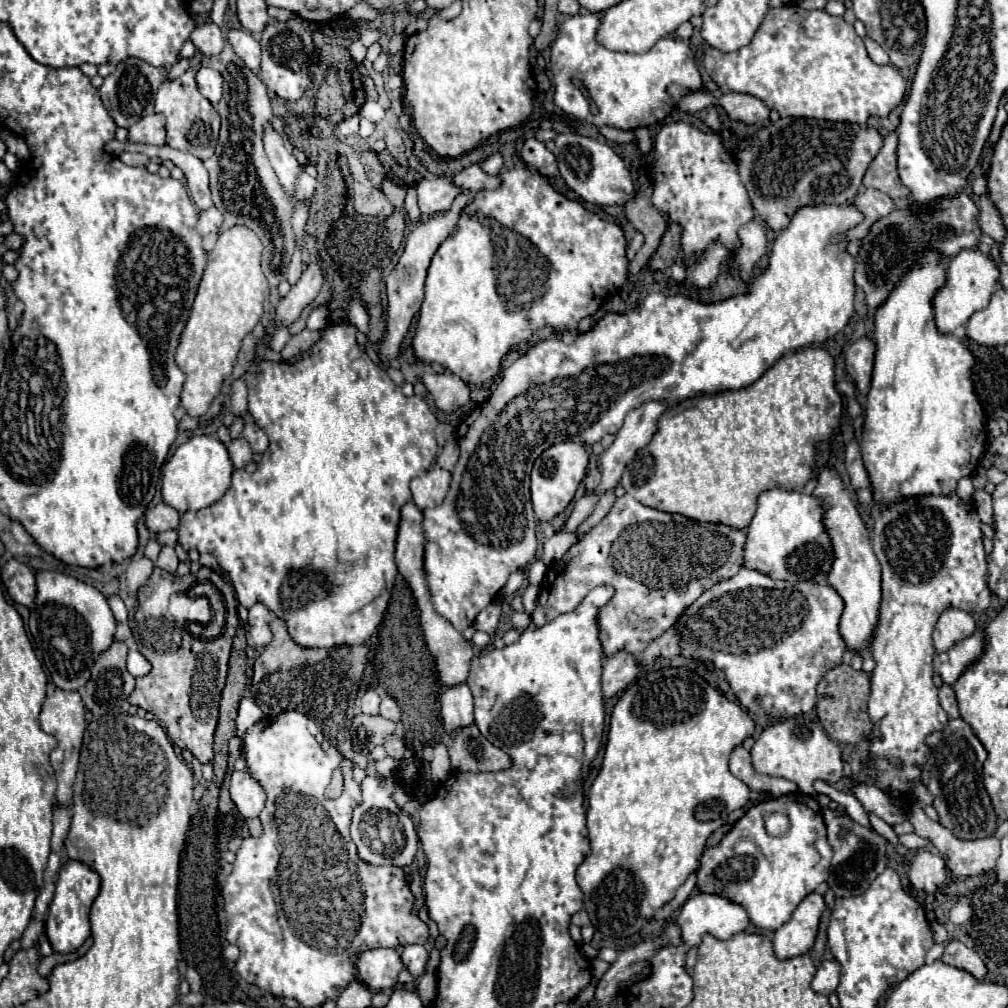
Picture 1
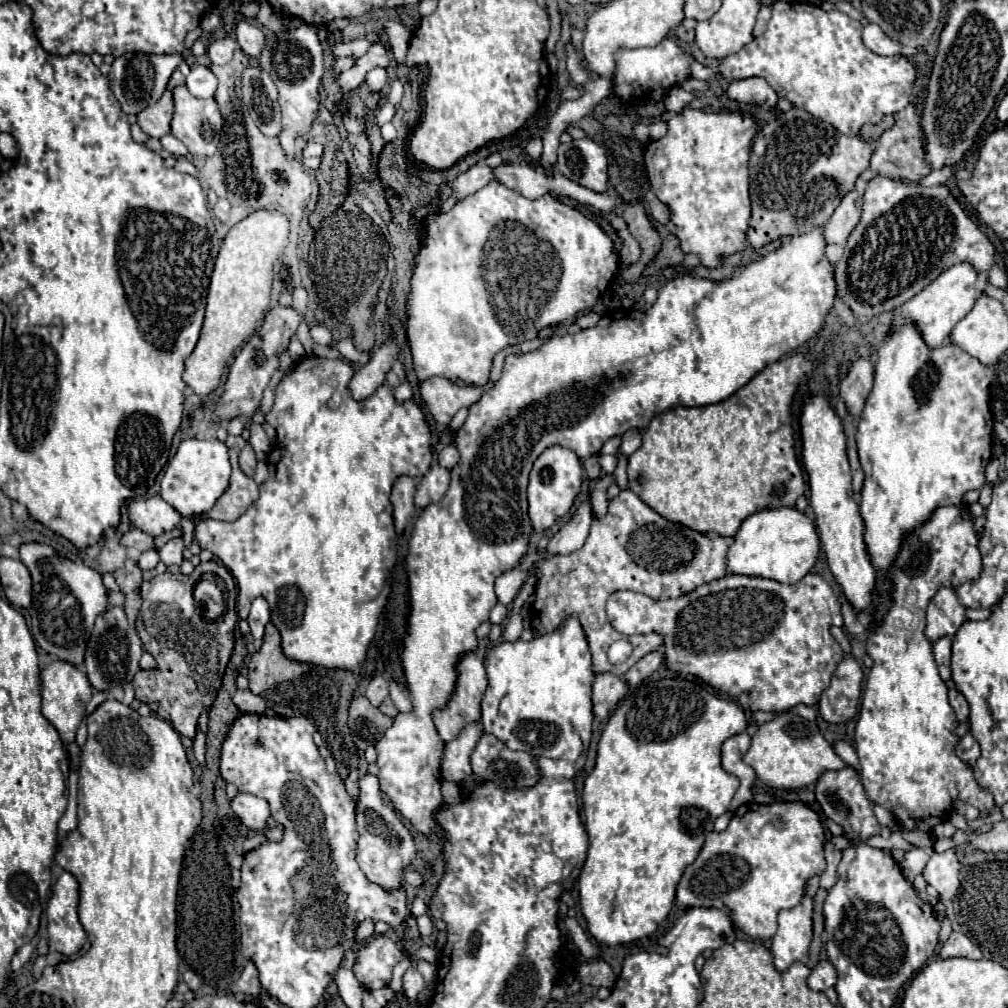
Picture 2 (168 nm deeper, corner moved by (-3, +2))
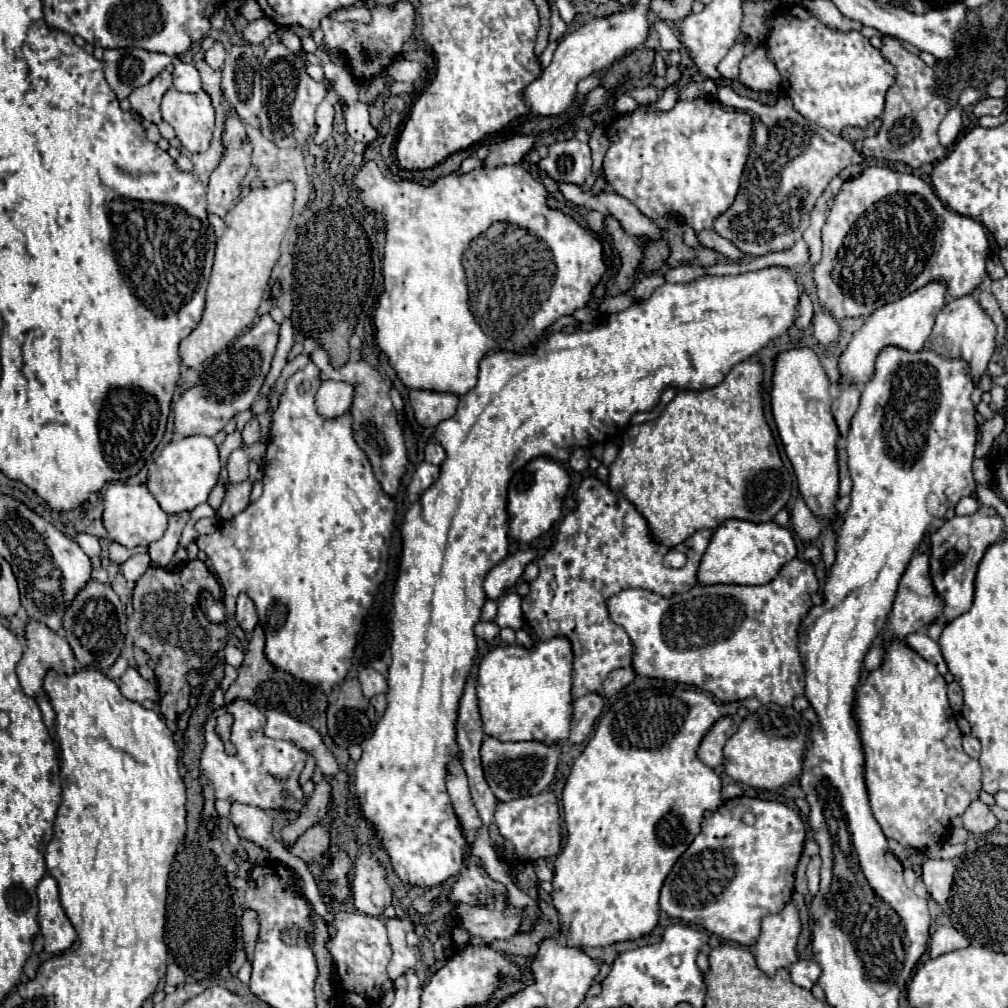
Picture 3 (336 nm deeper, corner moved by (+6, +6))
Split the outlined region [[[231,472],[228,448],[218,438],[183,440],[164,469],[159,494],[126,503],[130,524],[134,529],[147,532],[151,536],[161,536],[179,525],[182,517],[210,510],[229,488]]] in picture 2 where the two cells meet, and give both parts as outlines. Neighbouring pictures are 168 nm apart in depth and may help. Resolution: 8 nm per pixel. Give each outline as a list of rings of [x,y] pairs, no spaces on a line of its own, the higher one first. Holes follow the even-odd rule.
[[[216,437],[212,439],[192,438],[183,440],[160,480],[158,495],[171,504],[181,517],[196,515],[210,508],[230,486],[232,467],[226,444]]]
[[[160,495],[130,501],[126,507],[133,528],[154,537],[172,530],[182,519],[181,514]]]

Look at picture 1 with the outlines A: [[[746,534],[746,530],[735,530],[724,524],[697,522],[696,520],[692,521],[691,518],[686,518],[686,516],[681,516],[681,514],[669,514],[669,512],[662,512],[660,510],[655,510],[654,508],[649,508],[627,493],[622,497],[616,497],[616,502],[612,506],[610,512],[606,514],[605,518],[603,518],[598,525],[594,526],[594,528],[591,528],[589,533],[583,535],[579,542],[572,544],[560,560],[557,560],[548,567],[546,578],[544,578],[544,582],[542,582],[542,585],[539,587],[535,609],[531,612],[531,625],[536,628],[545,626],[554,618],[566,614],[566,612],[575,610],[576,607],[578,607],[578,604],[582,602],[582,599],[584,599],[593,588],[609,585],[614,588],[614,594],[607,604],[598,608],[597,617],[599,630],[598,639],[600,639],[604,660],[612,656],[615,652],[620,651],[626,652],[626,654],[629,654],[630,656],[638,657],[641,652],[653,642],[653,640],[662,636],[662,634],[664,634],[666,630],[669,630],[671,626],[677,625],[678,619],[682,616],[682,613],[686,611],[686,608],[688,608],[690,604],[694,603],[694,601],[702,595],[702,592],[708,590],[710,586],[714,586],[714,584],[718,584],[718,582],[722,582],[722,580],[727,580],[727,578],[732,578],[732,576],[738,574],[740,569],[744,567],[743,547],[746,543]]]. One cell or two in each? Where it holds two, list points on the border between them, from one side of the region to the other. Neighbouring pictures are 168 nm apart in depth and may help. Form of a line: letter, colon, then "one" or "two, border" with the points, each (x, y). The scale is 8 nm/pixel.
A: one

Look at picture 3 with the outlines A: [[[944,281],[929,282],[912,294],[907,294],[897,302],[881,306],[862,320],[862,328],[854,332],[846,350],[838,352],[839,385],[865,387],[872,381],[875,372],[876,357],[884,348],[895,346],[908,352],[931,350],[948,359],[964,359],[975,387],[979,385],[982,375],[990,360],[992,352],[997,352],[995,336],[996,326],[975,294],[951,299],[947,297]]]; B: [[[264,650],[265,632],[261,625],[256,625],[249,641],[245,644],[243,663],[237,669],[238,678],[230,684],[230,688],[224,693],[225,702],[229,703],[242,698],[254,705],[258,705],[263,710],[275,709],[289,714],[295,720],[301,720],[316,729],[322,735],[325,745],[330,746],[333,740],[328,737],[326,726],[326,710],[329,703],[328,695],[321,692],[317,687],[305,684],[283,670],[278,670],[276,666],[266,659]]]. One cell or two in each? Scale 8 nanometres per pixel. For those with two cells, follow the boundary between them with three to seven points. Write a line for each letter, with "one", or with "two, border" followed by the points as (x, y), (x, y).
A: two, border (948, 298), (935, 316), (931, 331), (926, 340), (926, 347)
B: one

